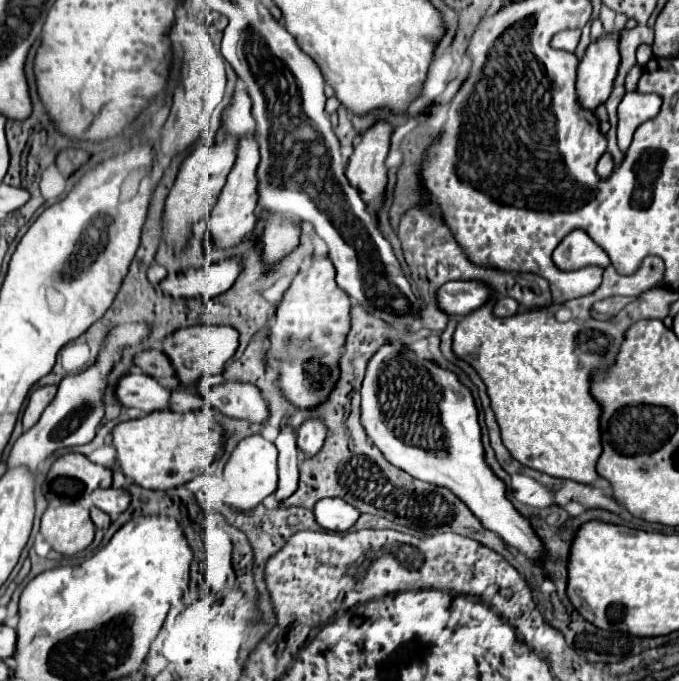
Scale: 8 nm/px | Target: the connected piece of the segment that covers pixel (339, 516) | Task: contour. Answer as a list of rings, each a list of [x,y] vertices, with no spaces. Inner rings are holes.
[[[322,498],[314,504],[314,516],[316,522],[326,528],[326,530],[334,530],[334,532],[344,532],[348,530],[360,516],[360,512],[356,508],[352,508],[348,502],[338,500],[338,498]]]

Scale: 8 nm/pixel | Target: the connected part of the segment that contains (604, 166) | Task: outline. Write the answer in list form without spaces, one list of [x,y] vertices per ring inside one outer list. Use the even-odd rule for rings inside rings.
[[[605,152],[597,163],[596,171],[602,178],[606,178],[612,174],[612,170],[614,170],[614,160],[608,152]]]

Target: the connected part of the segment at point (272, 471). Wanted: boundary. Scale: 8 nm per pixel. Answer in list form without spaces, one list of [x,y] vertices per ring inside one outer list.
[[[260,434],[244,438],[236,450],[232,452],[230,460],[224,466],[224,480],[228,482],[228,504],[234,512],[250,512],[254,506],[258,506],[266,496],[270,496],[276,490],[278,484],[278,466],[276,466],[278,450],[272,442],[262,438]]]

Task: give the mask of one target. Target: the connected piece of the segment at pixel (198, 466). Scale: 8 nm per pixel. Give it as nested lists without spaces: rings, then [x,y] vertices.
[[[204,406],[192,414],[156,410],[138,420],[122,422],[112,430],[120,472],[150,490],[170,490],[206,474],[224,442],[226,436],[216,428],[212,406]]]

